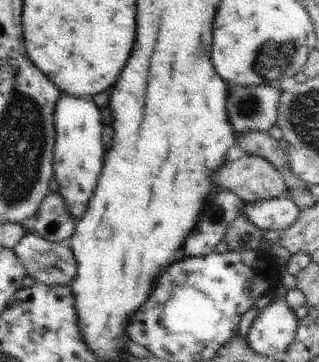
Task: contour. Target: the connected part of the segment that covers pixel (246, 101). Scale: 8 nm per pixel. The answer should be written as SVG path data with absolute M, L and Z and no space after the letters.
M239 86L227 98L227 112L236 136L245 132L268 132L279 114L279 87Z

